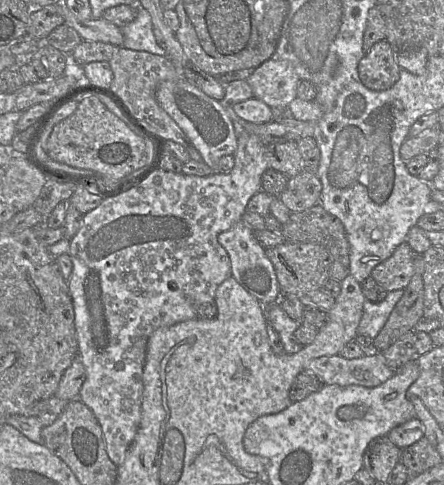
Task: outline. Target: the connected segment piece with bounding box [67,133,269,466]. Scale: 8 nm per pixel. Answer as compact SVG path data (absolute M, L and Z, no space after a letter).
M243 133L237 137L237 140L234 166L230 172L213 172L208 176L196 176L174 173L158 168L134 188L114 197L103 198L98 207L84 214L80 229L70 239L68 255L73 266L71 276L67 282L74 308L78 357L86 371L86 379L80 389L78 399L92 411L100 424L108 457L116 466L121 465L124 461L127 450L139 428L143 392L142 374L149 336L160 327L171 326L185 320L197 318L196 305L215 302L215 293L218 286L232 276L229 255L219 243L218 235L242 220L244 213L247 211L249 200L262 190L262 175L269 168L266 158L266 145L256 135Z

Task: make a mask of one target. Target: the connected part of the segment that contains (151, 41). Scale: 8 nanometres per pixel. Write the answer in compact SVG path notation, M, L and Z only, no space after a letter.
M138 6L136 18L131 23L121 27L121 31L124 37L122 47L166 56L165 50L156 41L152 18L145 8Z

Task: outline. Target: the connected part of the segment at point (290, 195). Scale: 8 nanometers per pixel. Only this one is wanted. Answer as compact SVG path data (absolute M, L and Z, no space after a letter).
M302 171L288 179L279 199L291 212L300 212L319 203L322 184L314 172Z

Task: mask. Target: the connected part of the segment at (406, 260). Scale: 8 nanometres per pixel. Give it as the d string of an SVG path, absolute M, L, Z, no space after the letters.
M405 241L393 254L378 264L370 276L387 292L404 290L414 273L414 251Z

